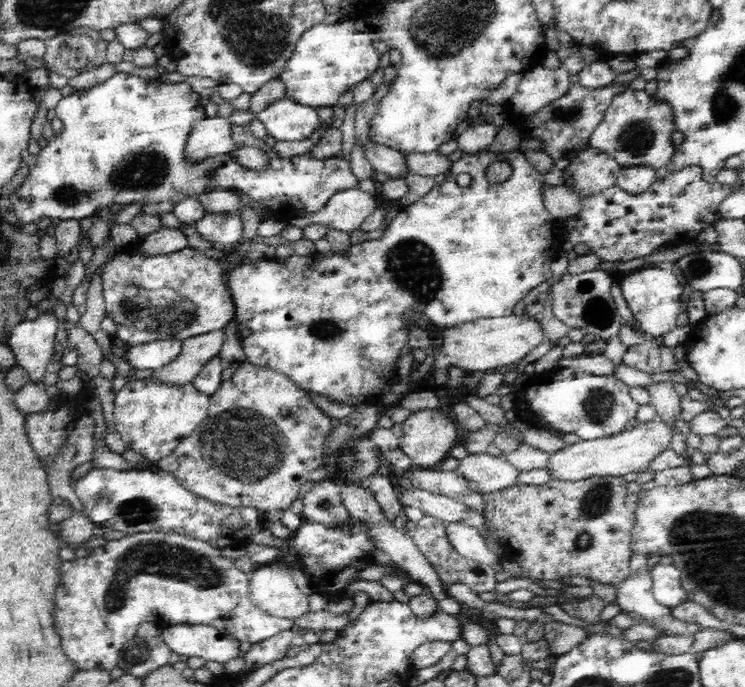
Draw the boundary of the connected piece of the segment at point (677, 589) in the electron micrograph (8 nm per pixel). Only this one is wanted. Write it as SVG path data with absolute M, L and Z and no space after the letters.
M657 563L651 569L651 576L654 579L654 598L662 606L674 608L687 601L686 590L680 585L681 572L675 565Z

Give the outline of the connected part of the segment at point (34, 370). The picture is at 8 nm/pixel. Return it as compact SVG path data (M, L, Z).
M53 315L22 321L14 326L8 340L17 362L30 375L31 382L38 382L55 353L54 338L58 320Z

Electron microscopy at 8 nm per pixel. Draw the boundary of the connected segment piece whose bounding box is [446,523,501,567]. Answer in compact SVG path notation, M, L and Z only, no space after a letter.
M449 523L446 525L446 532L455 552L461 554L464 558L471 558L490 567L501 561L488 548L485 539L476 529L468 527L464 523Z

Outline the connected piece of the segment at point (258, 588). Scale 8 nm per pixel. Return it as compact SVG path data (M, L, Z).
M274 562L251 573L249 598L272 617L294 620L309 611L309 596L300 592L287 566Z

